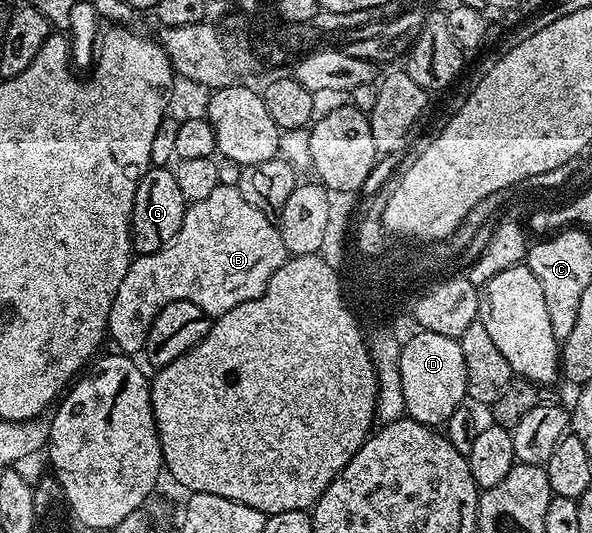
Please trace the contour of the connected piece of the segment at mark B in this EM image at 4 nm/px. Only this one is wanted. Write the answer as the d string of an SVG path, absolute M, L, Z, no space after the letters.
M221 185L214 188L214 192L206 196L206 200L193 202L185 209L182 228L178 228L178 236L174 236L174 240L170 240L158 252L133 257L126 277L118 288L118 296L114 296L114 304L110 304L107 337L116 345L113 347L119 353L133 356L143 350L148 329L154 324L158 312L166 308L166 304L193 302L210 316L225 314L230 308L246 300L258 298L266 288L270 276L278 272L284 261L286 251L279 225L258 212L258 208L247 202L236 187Z

